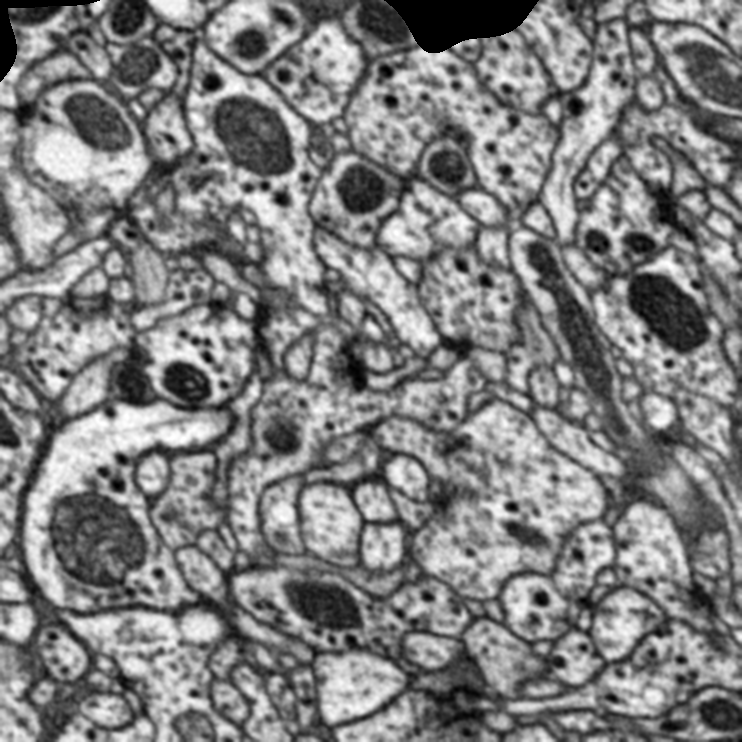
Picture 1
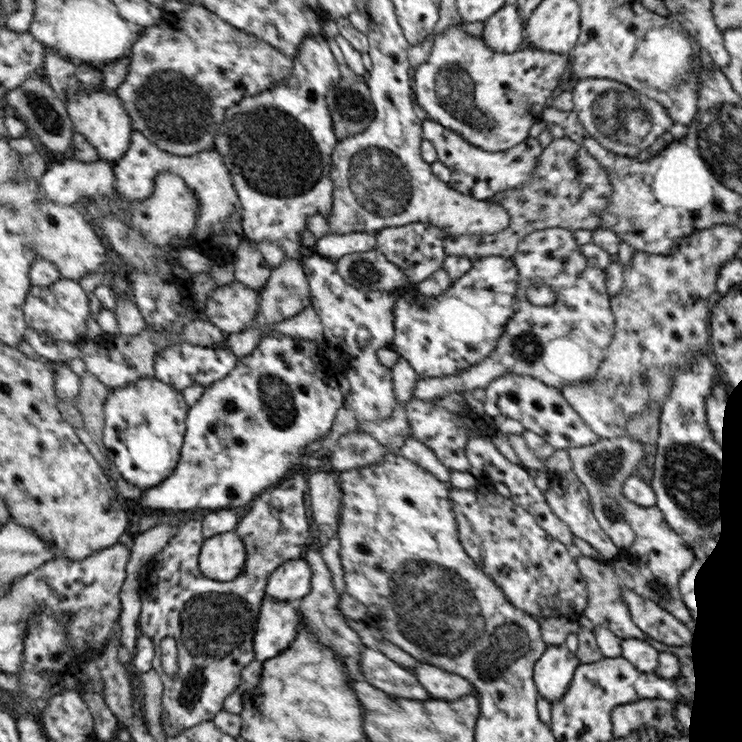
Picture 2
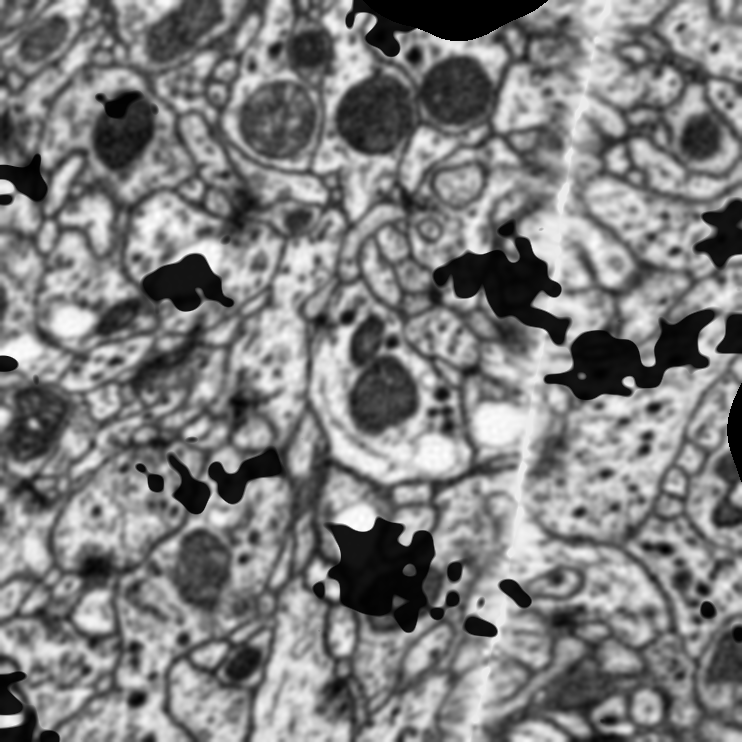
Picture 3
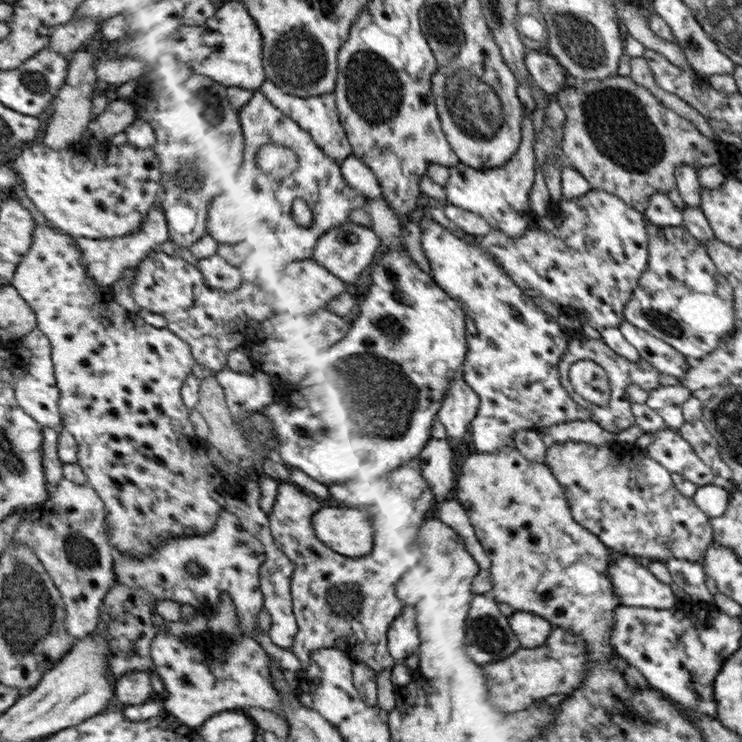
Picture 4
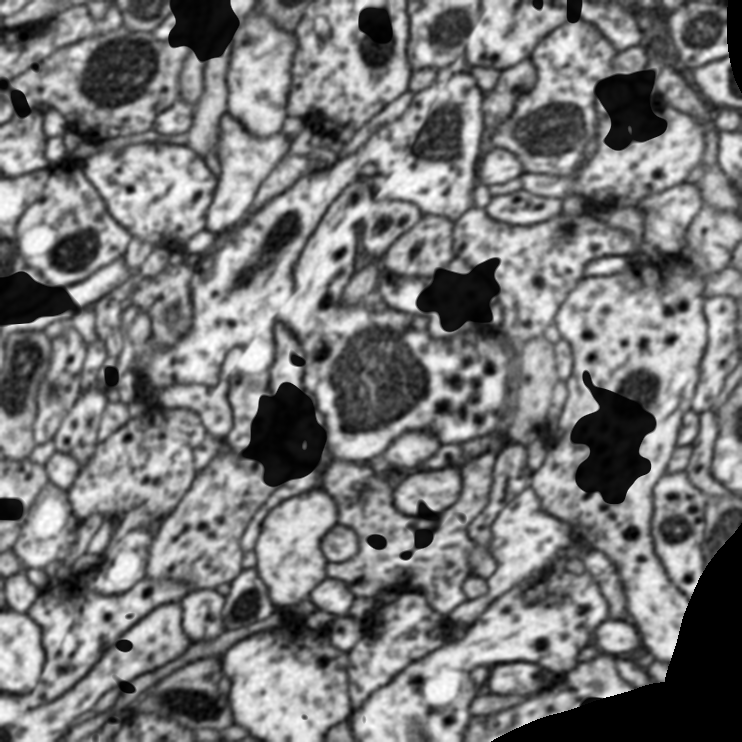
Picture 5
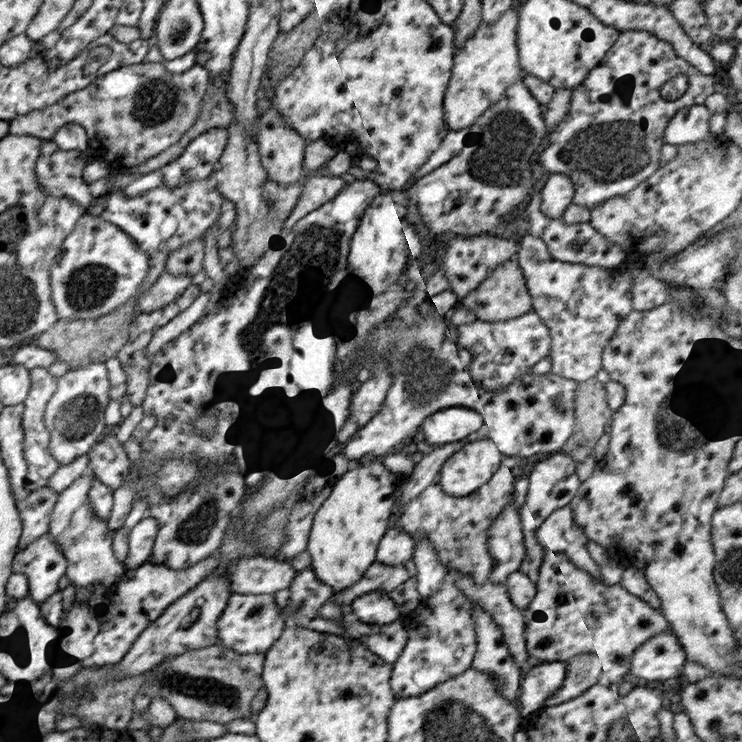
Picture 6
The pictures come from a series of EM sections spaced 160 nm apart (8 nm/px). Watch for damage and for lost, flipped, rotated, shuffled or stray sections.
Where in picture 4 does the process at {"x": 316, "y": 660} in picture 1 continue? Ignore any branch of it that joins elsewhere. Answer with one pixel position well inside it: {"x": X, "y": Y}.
{"x": 447, "y": 719}

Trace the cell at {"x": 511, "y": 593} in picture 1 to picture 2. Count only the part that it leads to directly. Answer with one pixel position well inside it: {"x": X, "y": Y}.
{"x": 441, "y": 684}

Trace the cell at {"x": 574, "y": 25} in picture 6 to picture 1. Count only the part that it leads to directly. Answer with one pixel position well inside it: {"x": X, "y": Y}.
{"x": 166, "y": 127}

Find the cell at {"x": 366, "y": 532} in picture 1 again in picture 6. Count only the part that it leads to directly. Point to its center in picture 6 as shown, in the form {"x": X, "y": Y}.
{"x": 378, "y": 609}

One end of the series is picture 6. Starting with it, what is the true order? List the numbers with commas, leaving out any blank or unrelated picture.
6, 5, 4, 3, 2, 1

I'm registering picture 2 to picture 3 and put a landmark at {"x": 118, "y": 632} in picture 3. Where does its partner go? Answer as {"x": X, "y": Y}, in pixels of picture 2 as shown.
{"x": 528, "y": 676}

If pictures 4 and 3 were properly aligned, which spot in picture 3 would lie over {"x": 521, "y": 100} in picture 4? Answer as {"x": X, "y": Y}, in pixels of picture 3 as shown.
{"x": 231, "y": 111}

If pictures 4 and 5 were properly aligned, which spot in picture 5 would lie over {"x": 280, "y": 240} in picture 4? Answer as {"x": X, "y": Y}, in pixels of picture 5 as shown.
{"x": 436, "y": 197}

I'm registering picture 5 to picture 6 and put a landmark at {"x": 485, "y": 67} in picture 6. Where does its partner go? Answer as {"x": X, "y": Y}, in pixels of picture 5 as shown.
{"x": 442, "y": 22}

